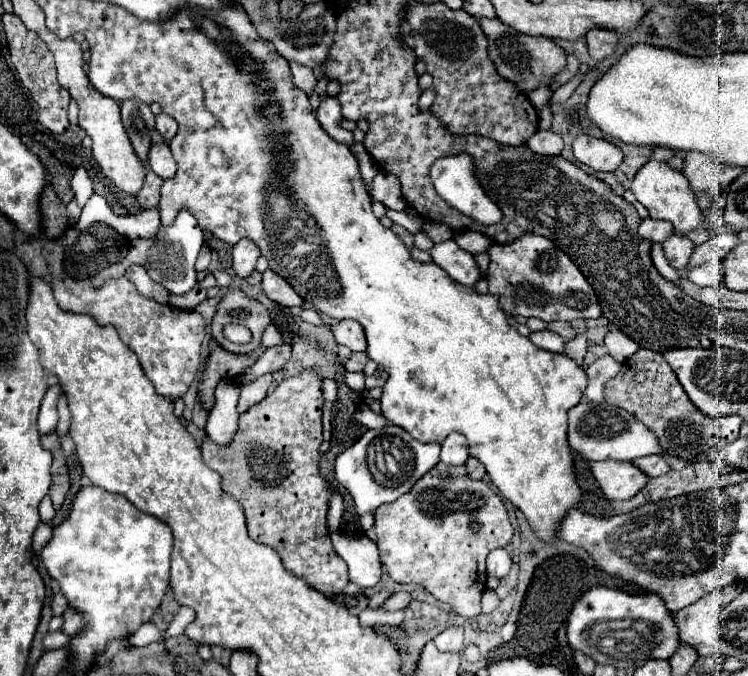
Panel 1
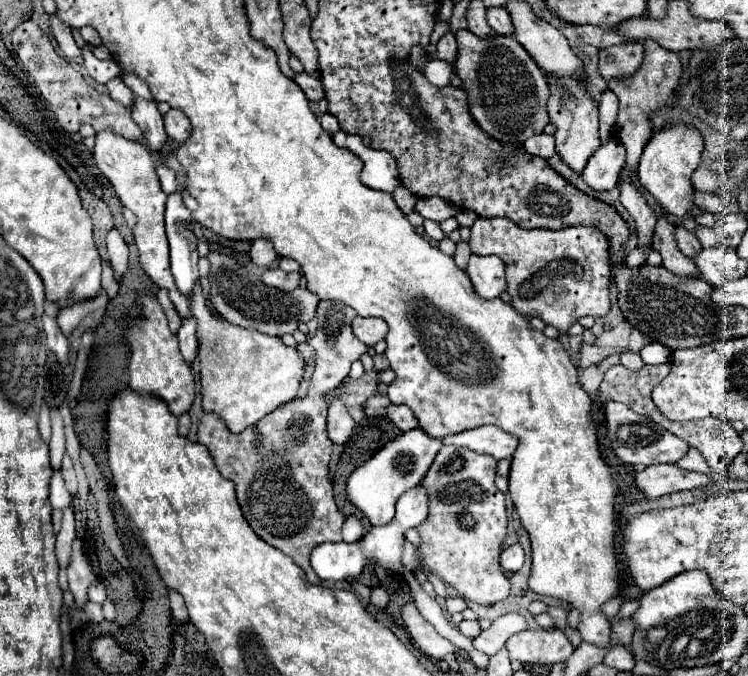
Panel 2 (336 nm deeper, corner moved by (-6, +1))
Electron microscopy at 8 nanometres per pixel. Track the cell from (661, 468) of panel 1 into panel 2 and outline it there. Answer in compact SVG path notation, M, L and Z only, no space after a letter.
M689 447L687 455L677 463L681 469L687 469L687 471L697 471L697 473L705 473L705 475L711 475L711 469L707 469L707 463L703 461L703 455L695 449L695 447Z

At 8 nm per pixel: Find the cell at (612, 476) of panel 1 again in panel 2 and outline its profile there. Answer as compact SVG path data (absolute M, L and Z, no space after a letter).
M649 465L637 473L637 487L649 499L657 499L675 491L701 489L711 483L713 483L713 477L685 471L679 465Z

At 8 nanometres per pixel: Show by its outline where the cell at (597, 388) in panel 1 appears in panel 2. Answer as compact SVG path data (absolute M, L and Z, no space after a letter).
M623 351L621 353L621 365L627 367L627 369L631 369L631 371L639 371L643 367L643 359L635 351Z

